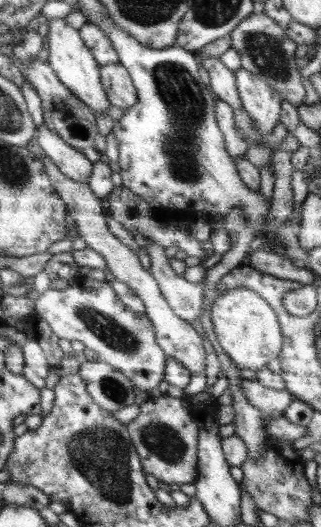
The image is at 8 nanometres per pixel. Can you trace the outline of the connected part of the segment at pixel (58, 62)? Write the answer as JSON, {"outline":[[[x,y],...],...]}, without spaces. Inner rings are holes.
{"outline":[[[49,18],[49,20],[50,23],[46,22],[43,27],[46,38],[45,48],[49,53],[47,62],[53,66],[54,73],[57,73],[61,82],[94,112],[98,132],[106,137],[112,132],[115,121],[108,115],[110,101],[101,83],[100,63],[93,56],[89,46],[85,44],[84,38],[80,37],[78,31],[68,25],[64,18]]]}

